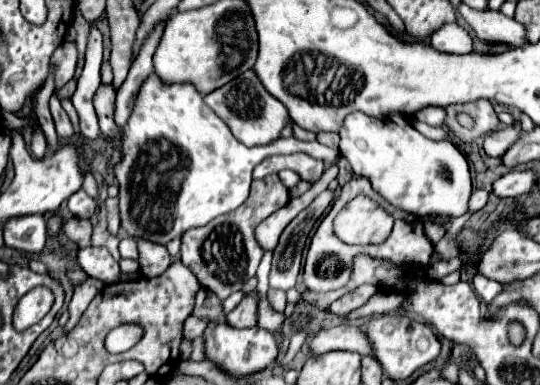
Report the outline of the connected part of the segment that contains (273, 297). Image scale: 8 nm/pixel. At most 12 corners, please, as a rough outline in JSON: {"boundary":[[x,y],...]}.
{"boundary":[[268,290],[268,302],[274,310],[284,312],[286,294]]}

